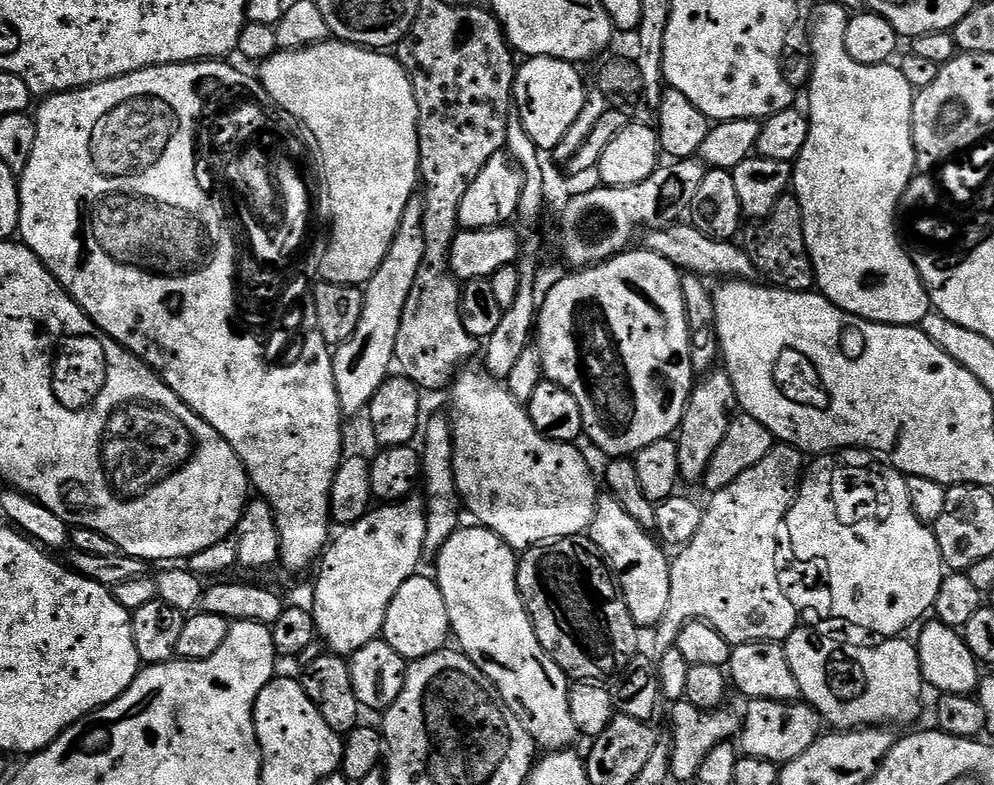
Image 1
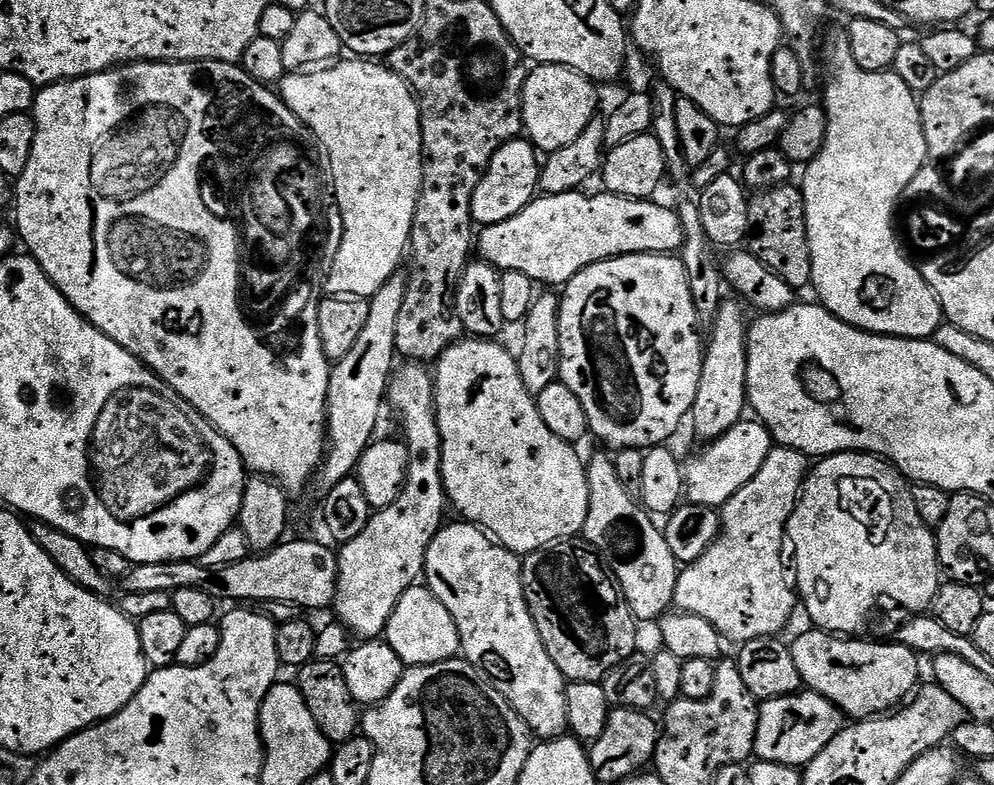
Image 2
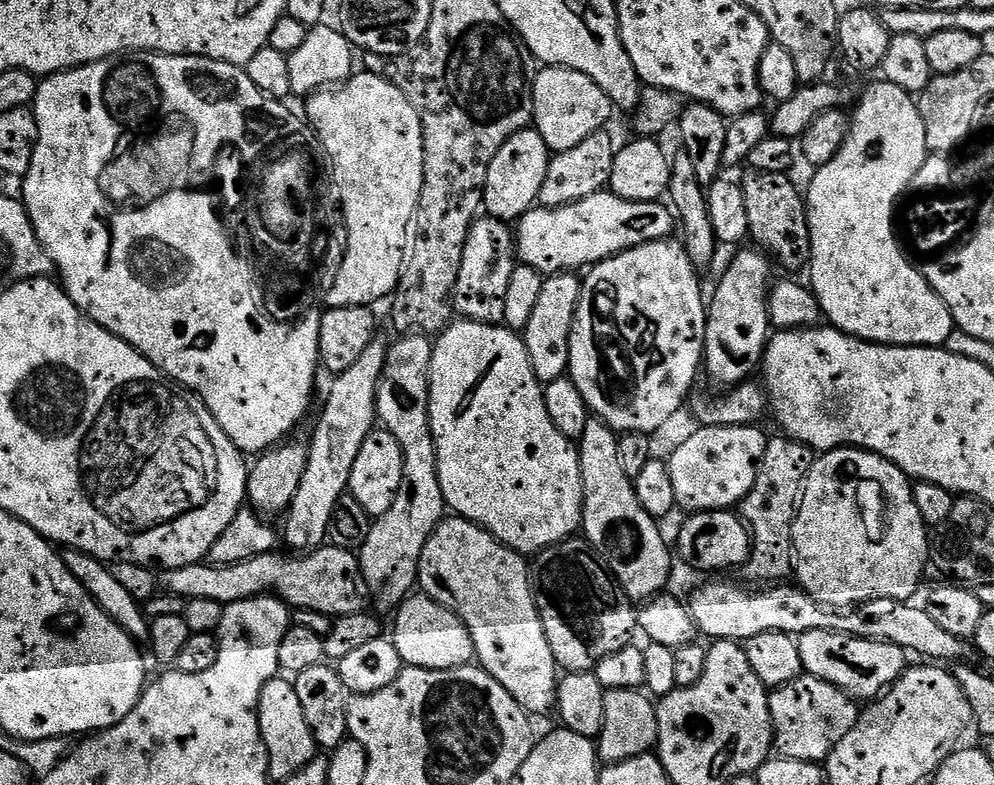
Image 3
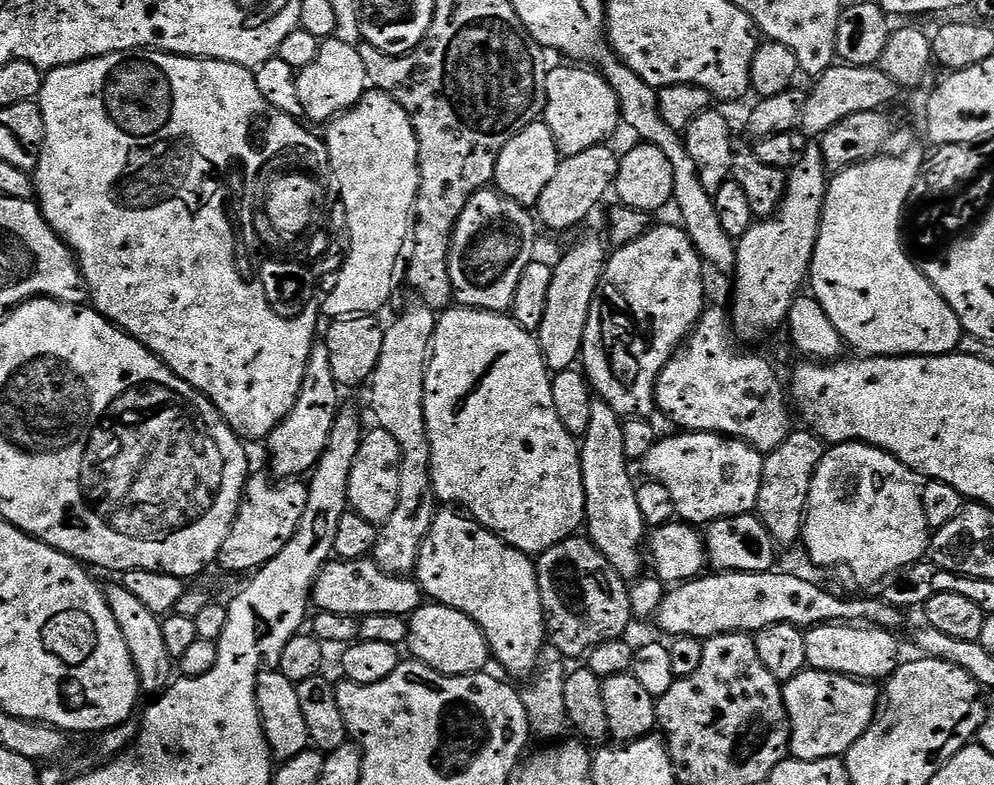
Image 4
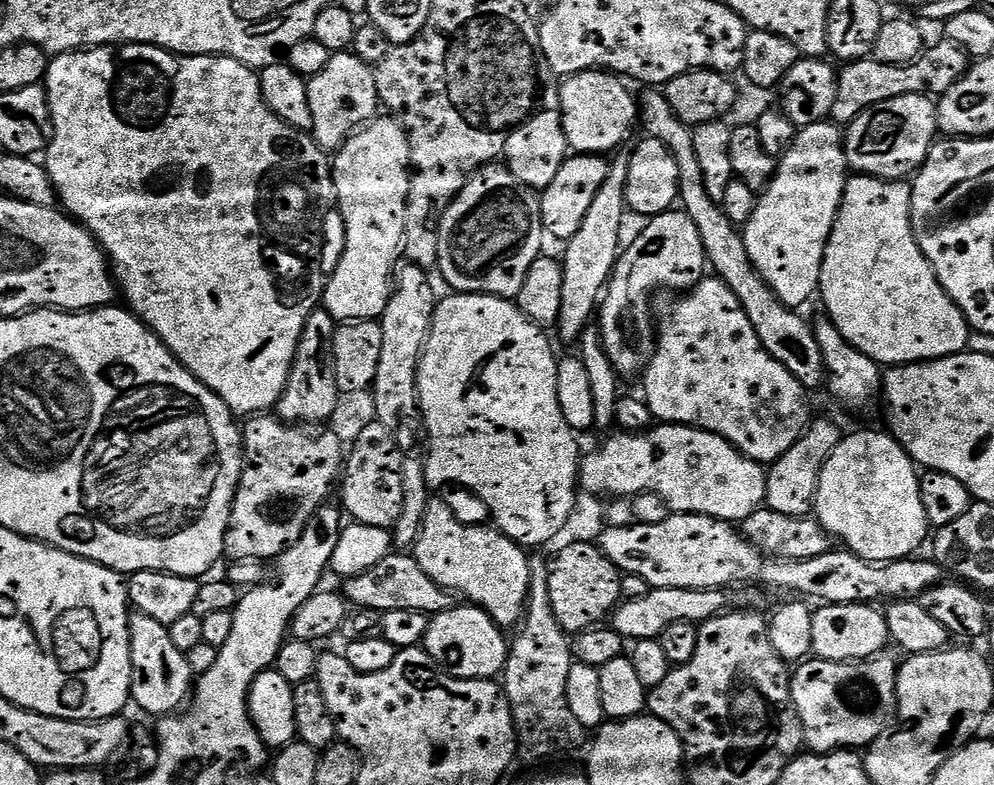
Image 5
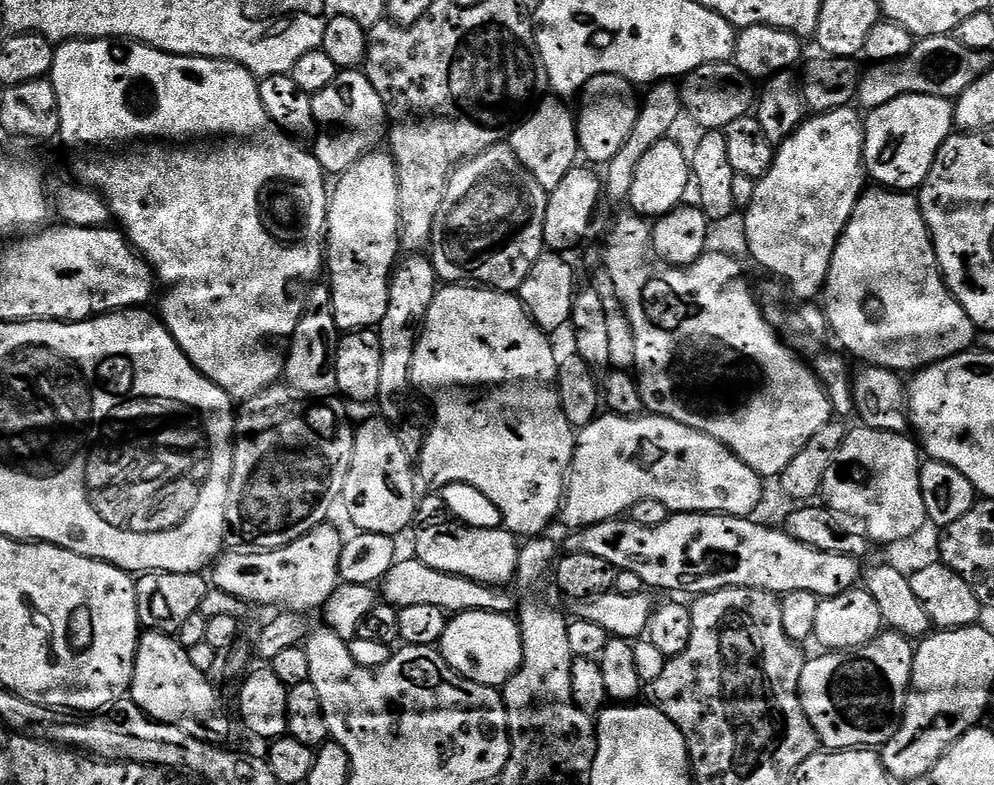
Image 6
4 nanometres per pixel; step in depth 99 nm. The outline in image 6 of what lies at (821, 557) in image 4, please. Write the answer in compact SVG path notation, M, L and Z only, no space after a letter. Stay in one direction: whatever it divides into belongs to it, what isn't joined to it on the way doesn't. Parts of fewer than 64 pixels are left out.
M856 426L844 437L838 454L834 454L834 462L830 462L830 470L826 470L826 478L822 489L822 500L825 505L842 514L852 514L858 518L868 531L869 541L880 544L900 544L911 536L919 534L928 524L926 505L922 503L922 486L920 485L920 466L922 452L915 439L898 432L879 432L873 428Z

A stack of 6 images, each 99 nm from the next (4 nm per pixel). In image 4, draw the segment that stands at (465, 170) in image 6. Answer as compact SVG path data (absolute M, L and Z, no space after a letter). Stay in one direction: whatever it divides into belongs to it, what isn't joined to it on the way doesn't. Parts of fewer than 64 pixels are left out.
M485 186L475 192L452 225L452 241L448 247L448 277L455 303L462 308L507 313L514 302L514 290L518 290L518 278L522 278L522 270L526 270L526 266L530 266L537 255L536 228L537 217L525 205L512 200L495 187Z

